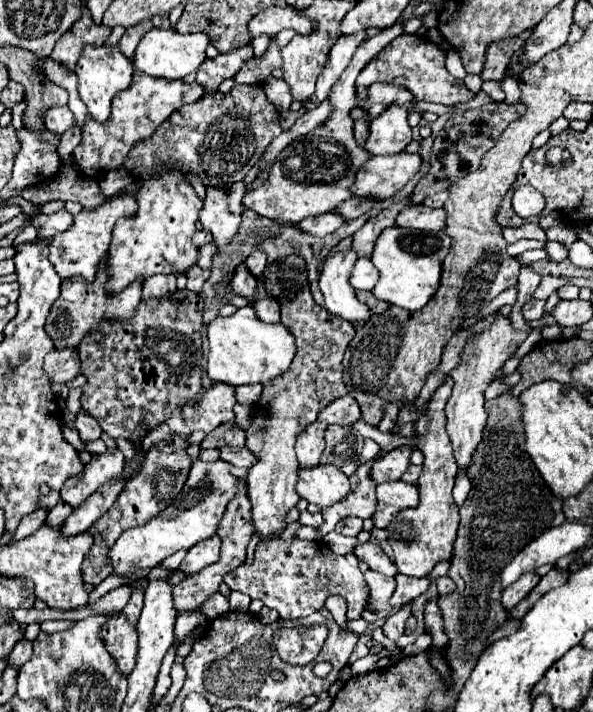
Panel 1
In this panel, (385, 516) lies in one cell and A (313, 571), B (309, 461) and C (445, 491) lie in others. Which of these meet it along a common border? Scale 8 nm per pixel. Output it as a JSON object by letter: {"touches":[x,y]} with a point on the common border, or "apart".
{"A":"apart","B":"apart","C":{"touches":[407,507]}}

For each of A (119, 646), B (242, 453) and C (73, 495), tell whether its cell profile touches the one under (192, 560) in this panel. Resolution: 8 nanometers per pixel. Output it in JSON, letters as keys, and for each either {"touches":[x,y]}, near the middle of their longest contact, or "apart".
{"A":"apart","B":"apart","C":"apart"}

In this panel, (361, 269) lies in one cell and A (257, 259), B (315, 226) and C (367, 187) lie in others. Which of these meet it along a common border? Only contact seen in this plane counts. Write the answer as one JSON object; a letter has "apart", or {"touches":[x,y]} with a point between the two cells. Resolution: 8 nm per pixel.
{"A":"apart","B":"apart","C":"apart"}

